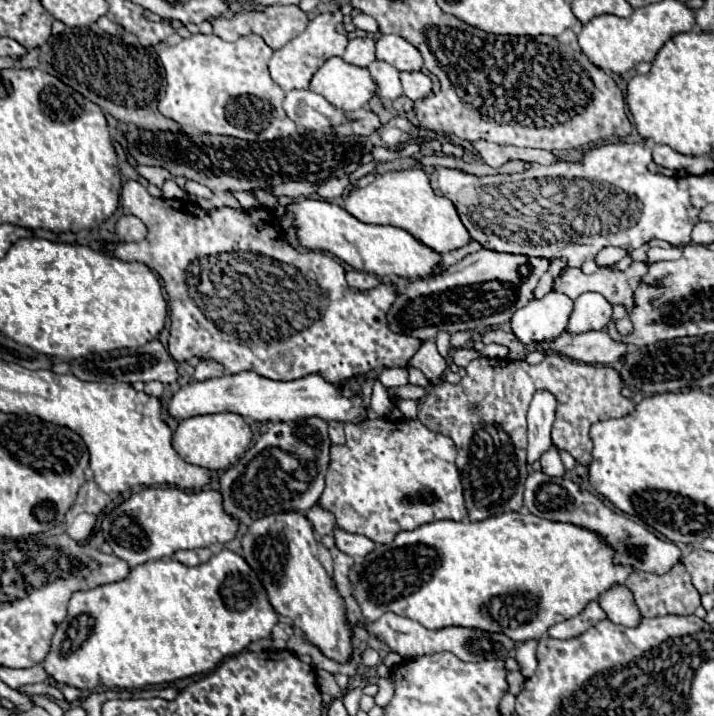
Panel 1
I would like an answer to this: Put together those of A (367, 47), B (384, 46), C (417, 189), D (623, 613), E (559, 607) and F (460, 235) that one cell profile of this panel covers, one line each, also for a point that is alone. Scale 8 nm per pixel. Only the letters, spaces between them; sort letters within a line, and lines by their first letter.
A
B
C F
D
E

